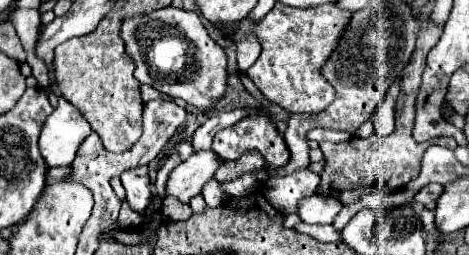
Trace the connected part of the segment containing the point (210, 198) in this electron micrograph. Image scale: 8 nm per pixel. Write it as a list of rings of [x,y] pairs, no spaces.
[[[209,180],[209,184],[205,184],[205,188],[201,190],[207,206],[211,208],[217,208],[217,206],[223,206],[225,200],[227,200],[227,194],[221,190],[219,182],[217,180]]]

